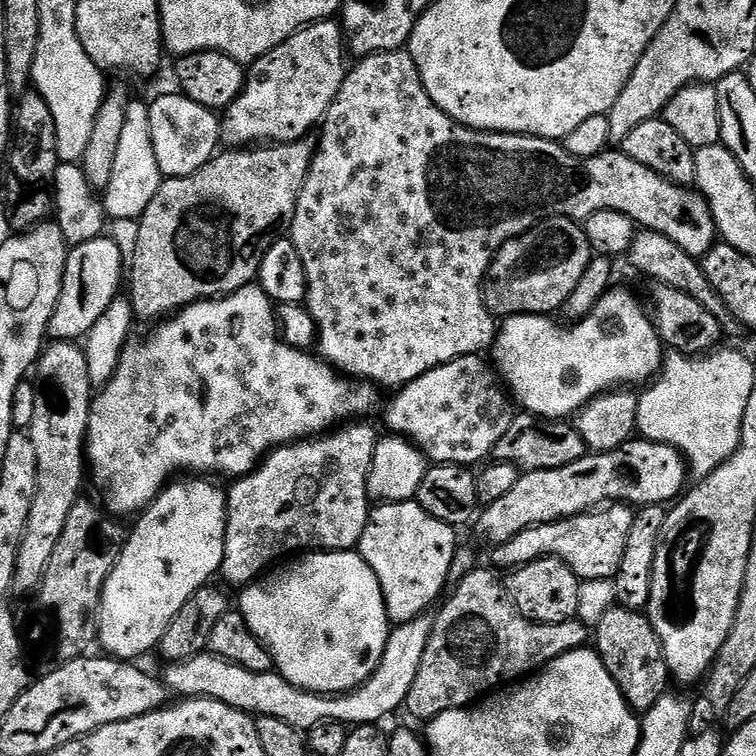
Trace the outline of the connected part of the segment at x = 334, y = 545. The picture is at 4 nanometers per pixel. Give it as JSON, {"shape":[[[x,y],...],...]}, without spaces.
{"shape":[[[352,422],[323,436],[274,448],[261,460],[259,468],[247,476],[239,477],[233,483],[236,485],[227,489],[228,521],[224,561],[220,563],[225,585],[247,586],[252,581],[259,580],[277,563],[275,560],[279,556],[305,552],[350,552],[359,545],[370,511],[368,475],[370,462],[374,462],[378,432],[372,428],[359,428],[358,425],[359,423]]]}

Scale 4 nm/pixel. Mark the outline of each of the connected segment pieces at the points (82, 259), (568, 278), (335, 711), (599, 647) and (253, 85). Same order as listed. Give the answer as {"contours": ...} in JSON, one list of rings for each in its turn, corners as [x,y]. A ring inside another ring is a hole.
{"contours":[[[[109,238],[91,240],[75,245],[68,253],[62,290],[54,314],[50,318],[48,336],[56,342],[76,342],[88,335],[89,330],[106,314],[106,306],[122,292],[122,277],[126,272],[126,256]]],[[[549,216],[529,232],[503,244],[484,278],[484,304],[496,318],[542,316],[563,309],[594,253],[583,227],[564,216]]],[[[425,614],[405,624],[395,625],[389,631],[382,662],[378,662],[372,677],[350,692],[339,694],[304,692],[275,670],[271,672],[246,670],[246,666],[238,666],[226,658],[214,656],[211,651],[199,652],[189,660],[165,663],[162,679],[169,693],[176,695],[177,692],[177,697],[217,700],[234,710],[247,712],[253,718],[258,716],[278,718],[305,734],[314,726],[318,726],[318,722],[331,720],[345,726],[380,724],[387,716],[394,715],[399,708],[401,711],[407,705],[410,686],[414,686],[414,678],[418,678],[422,654],[426,654],[426,642],[430,642],[432,622],[433,617]]],[[[619,606],[609,609],[594,627],[594,651],[602,658],[606,670],[610,670],[610,678],[614,678],[618,690],[622,690],[633,712],[649,712],[658,702],[658,698],[669,691],[668,663],[664,660],[658,634],[654,634],[654,626],[644,612]]],[[[335,19],[320,20],[299,28],[286,42],[274,46],[262,58],[251,61],[244,78],[244,89],[238,98],[223,109],[220,120],[220,135],[228,146],[260,146],[265,142],[289,144],[295,140],[305,139],[312,127],[323,121],[330,110],[342,82],[348,77],[350,53],[346,47],[343,27]]]]}

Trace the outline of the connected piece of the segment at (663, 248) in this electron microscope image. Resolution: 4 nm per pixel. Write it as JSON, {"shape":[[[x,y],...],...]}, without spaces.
{"shape":[[[648,229],[637,231],[631,246],[627,250],[627,260],[634,269],[656,280],[654,281],[655,283],[690,294],[706,310],[710,311],[710,314],[714,314],[718,318],[723,331],[727,335],[728,333],[734,334],[740,330],[740,325],[730,316],[728,307],[722,302],[720,295],[710,286],[709,280],[705,276],[703,265],[695,257],[686,254],[677,243],[672,242],[665,235]]]}

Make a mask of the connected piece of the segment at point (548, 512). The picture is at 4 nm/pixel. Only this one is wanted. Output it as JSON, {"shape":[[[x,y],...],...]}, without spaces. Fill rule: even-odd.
{"shape":[[[633,438],[618,450],[585,454],[578,462],[558,470],[538,470],[520,475],[518,482],[498,502],[490,502],[479,513],[474,529],[495,546],[510,542],[522,530],[555,520],[565,520],[583,512],[591,512],[613,502],[629,506],[658,504],[668,506],[685,491],[684,479],[690,469],[680,451],[669,444]]]}

